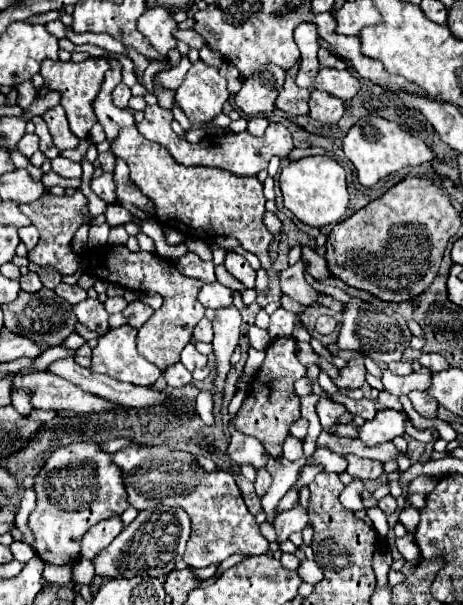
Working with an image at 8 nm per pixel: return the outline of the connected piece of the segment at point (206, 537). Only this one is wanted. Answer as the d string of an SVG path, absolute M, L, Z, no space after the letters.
M142 444L126 446L112 454L112 464L122 470L128 502L138 512L156 510L166 504L168 508L182 508L188 514L192 534L182 560L190 568L206 568L226 560L232 554L256 556L268 552L268 540L260 534L260 526L248 512L230 472L220 468L206 472L188 452L170 450L168 446Z

